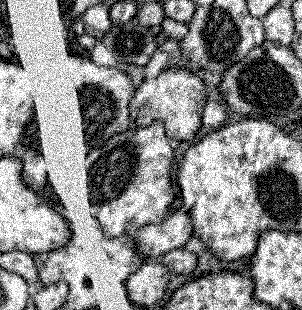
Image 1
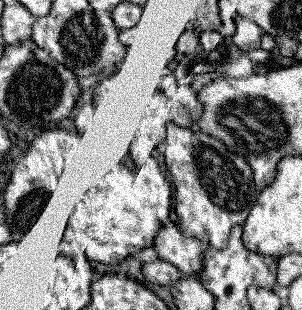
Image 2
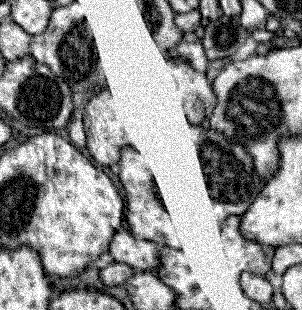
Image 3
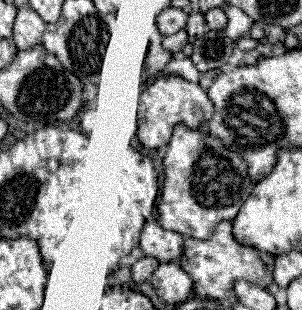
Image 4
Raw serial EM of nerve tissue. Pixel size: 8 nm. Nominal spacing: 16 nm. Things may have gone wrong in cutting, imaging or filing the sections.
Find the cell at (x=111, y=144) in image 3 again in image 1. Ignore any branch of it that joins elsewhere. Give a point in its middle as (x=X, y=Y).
(x=174, y=96)

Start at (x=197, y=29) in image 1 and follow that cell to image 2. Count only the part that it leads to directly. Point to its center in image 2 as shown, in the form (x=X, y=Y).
(x=86, y=40)

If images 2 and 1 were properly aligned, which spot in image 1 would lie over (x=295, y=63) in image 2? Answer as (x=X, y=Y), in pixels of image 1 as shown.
(x=12, y=61)

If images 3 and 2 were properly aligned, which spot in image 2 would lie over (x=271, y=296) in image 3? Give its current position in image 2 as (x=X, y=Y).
(x=278, y=309)

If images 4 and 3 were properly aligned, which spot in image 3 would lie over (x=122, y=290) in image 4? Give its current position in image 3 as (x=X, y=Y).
(x=88, y=291)

